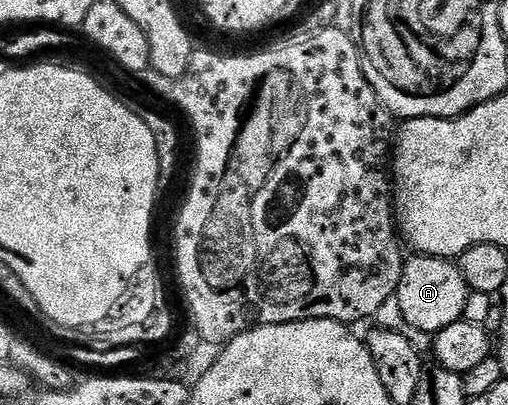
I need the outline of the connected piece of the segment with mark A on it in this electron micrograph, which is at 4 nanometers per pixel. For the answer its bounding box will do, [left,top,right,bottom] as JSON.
[395,253,470,333]

